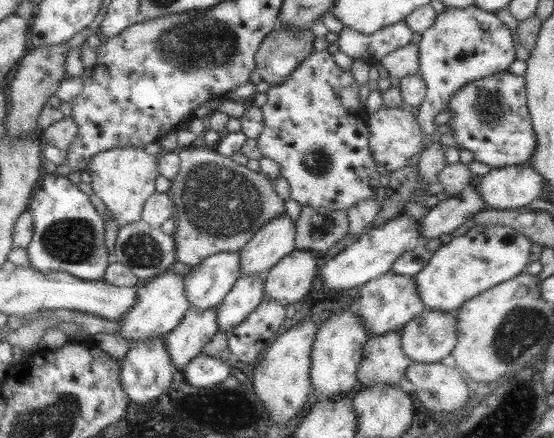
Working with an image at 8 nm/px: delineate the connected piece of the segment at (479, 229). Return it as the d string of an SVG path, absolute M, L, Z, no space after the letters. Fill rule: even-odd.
M474 226L465 234L443 243L437 251L433 252L429 263L426 263L426 266L414 277L417 295L425 308L455 316L465 301L523 272L525 266L529 264L531 244L532 241L528 237L509 226Z

